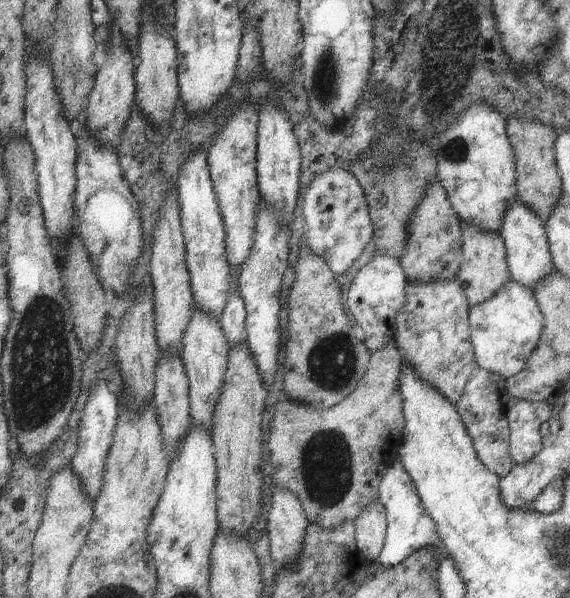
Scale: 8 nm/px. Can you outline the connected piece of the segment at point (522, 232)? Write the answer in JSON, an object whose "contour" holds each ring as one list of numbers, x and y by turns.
{"contour":[[515,198,503,215,499,236,506,250,506,263,511,280,532,292,536,284,554,270,541,221,530,208,522,205]]}

